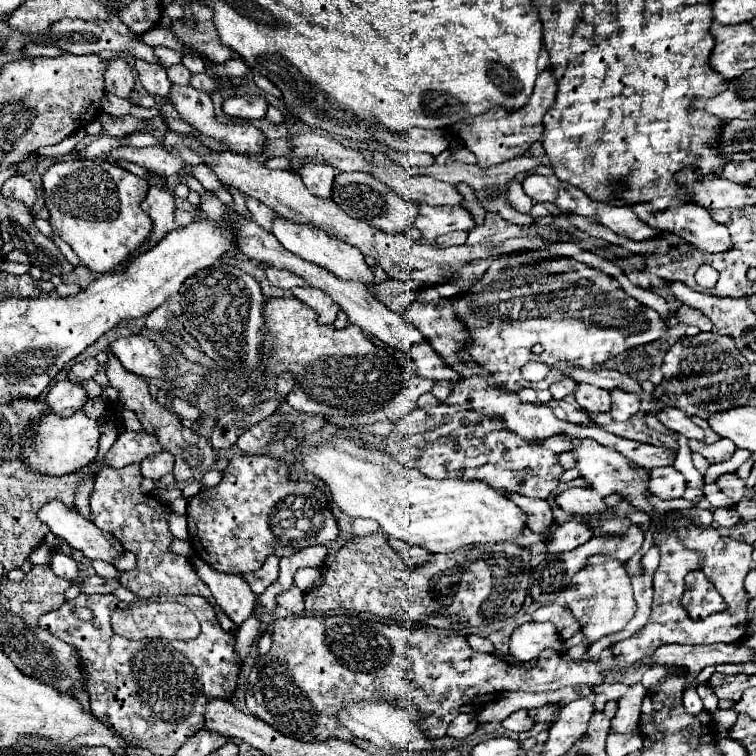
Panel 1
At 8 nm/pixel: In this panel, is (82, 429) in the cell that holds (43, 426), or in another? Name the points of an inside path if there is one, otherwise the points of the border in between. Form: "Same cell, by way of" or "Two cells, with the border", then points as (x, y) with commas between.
Same cell, by way of (63, 429)

